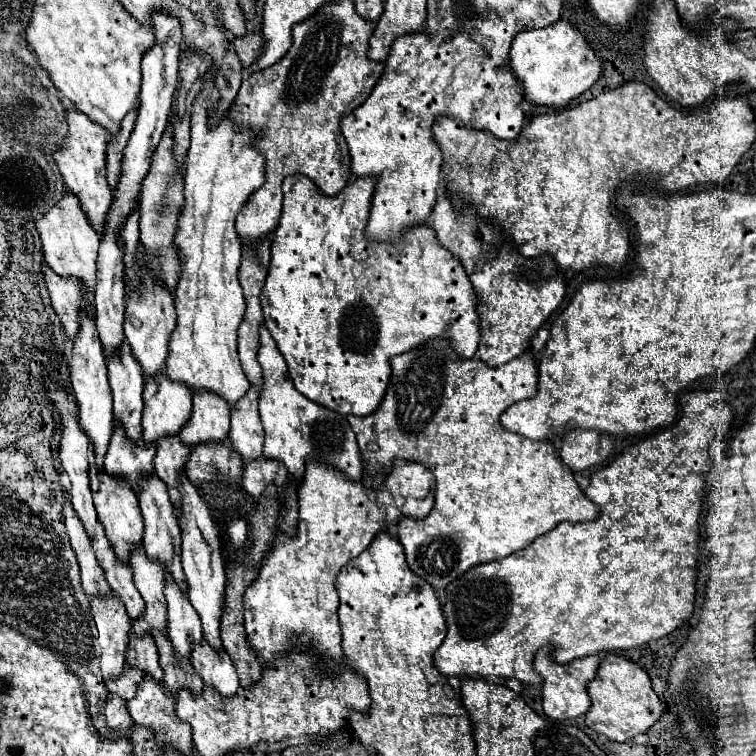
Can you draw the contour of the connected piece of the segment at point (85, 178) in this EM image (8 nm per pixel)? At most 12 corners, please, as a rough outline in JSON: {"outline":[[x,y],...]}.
{"outline":[[67,107],[53,153],[67,189],[103,231],[111,207],[107,131]]}

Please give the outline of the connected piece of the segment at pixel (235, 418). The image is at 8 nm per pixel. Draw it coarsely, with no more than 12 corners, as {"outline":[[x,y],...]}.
{"outline":[[259,391],[231,409],[231,441],[243,461],[263,455]]}

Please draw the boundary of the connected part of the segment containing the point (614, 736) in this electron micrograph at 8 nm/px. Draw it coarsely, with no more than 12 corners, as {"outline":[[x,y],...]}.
{"outline":[[607,653],[585,723],[623,743],[663,713],[647,671]]}

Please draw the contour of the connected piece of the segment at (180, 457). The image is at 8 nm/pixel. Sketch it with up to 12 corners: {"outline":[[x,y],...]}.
{"outline":[[163,437],[155,453],[155,473],[167,483],[179,507],[177,479],[191,449],[179,437]]}

